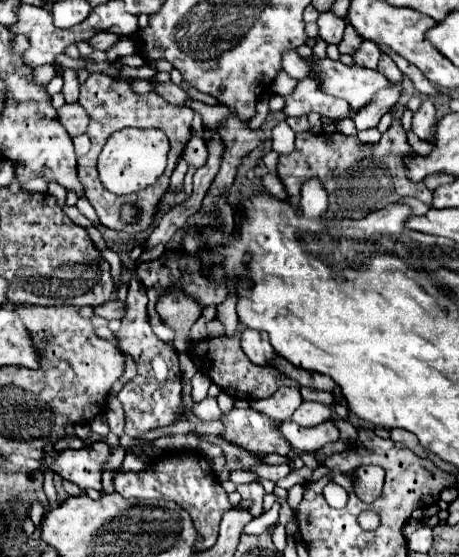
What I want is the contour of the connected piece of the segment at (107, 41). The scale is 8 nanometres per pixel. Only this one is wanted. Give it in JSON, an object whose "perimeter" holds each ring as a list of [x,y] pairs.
{"perimeter":[[[98,33],[98,35],[94,35],[92,39],[88,39],[86,43],[92,45],[94,49],[102,49],[102,51],[106,51],[106,49],[110,49],[116,41],[118,41],[116,35],[110,35],[110,33]]]}

